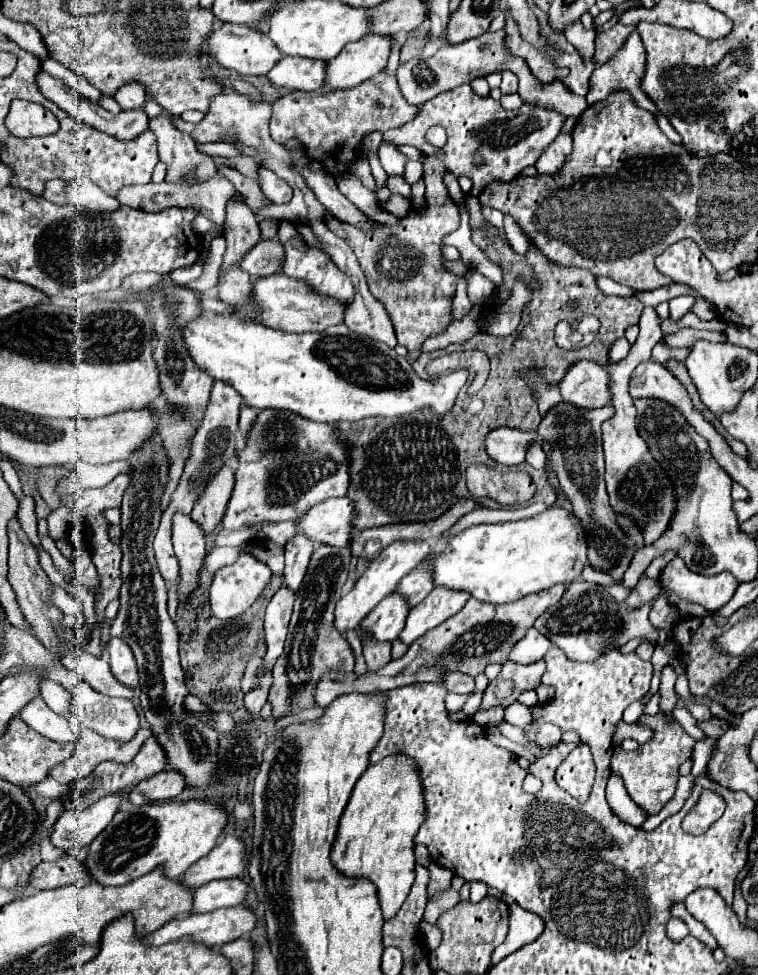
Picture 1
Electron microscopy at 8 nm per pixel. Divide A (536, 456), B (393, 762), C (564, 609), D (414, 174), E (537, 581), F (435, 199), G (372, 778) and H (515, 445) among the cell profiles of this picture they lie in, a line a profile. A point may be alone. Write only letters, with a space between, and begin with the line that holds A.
A
B G
C
D
E
F
H

